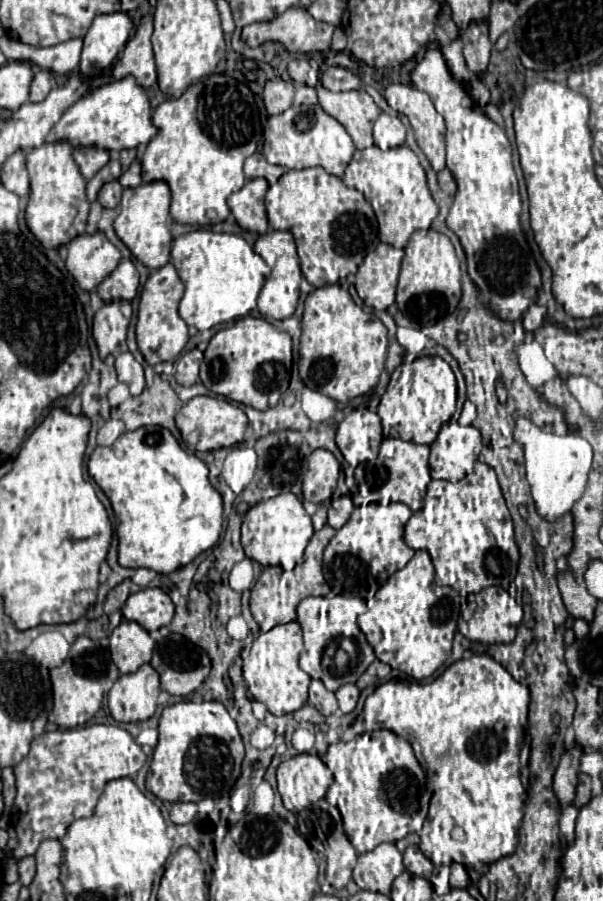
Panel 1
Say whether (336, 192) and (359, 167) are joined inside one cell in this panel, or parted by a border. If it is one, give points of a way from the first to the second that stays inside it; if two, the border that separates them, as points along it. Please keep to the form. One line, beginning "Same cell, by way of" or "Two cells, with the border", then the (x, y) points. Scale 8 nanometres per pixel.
Two cells, with the border (341, 177), (342, 182), (346, 186), (356, 188), (356, 190), (362, 192), (366, 202), (369, 202), (370, 206), (374, 209), (378, 221), (379, 237)

